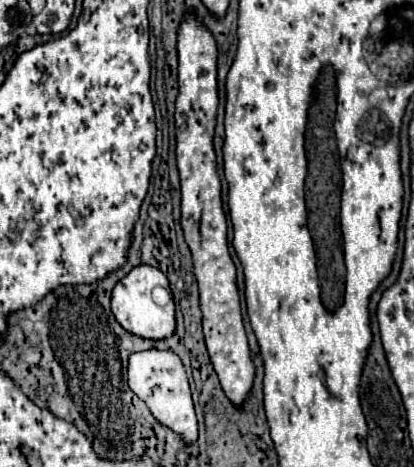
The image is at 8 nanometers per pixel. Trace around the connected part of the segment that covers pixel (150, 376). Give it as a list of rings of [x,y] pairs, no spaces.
[[[145,349],[145,351],[131,353],[129,367],[127,367],[127,383],[131,391],[147,403],[153,417],[162,425],[179,434],[187,443],[193,443],[197,439],[197,417],[193,409],[191,389],[189,389],[189,381],[187,381],[183,363],[175,351]]]

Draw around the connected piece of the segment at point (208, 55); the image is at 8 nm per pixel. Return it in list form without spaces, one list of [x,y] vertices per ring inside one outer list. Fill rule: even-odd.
[[[189,15],[179,27],[179,97],[175,109],[177,127],[177,167],[181,175],[181,227],[185,241],[193,253],[193,273],[199,283],[201,311],[203,311],[203,333],[211,363],[219,375],[225,395],[241,405],[253,387],[255,367],[243,329],[237,269],[229,255],[227,245],[227,219],[221,203],[221,183],[215,167],[213,151],[213,129],[217,113],[217,47],[213,35]]]

